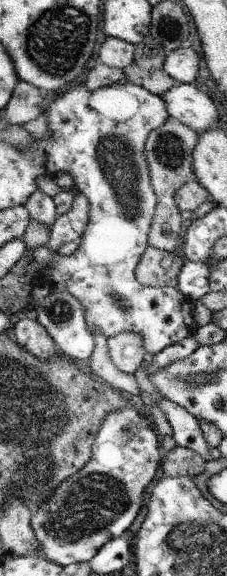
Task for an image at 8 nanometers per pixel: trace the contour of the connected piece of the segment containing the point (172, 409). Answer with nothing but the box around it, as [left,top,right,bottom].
[156,399,210,460]

